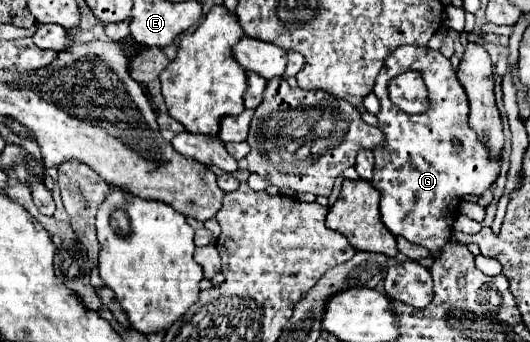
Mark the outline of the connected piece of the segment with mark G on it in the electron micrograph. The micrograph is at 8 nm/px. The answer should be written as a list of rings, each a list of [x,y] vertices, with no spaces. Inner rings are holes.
[[[419,45],[397,47],[385,59],[373,93],[381,103],[377,125],[385,135],[385,141],[373,149],[375,175],[371,181],[381,193],[381,221],[393,235],[401,235],[413,245],[423,245],[431,251],[431,257],[437,257],[451,239],[457,205],[465,195],[481,197],[495,183],[501,171],[501,159],[491,157],[489,149],[469,127],[469,101],[465,89],[461,89],[449,59],[439,51]],[[403,71],[419,71],[425,81],[429,109],[421,115],[403,113],[387,95],[389,81]],[[453,141],[459,141],[463,149],[455,149]]]

